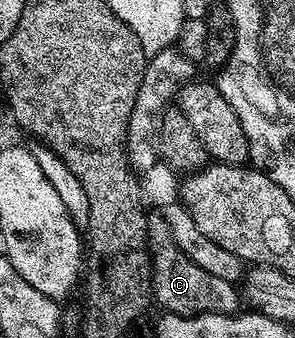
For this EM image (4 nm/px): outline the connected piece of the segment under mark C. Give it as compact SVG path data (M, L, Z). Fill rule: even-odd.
M150 212L147 216L147 243L152 254L152 294L154 300L161 303L162 310L191 316L195 313L233 313L240 308L241 295L234 282L209 275L181 252L173 244L172 232L160 212Z

